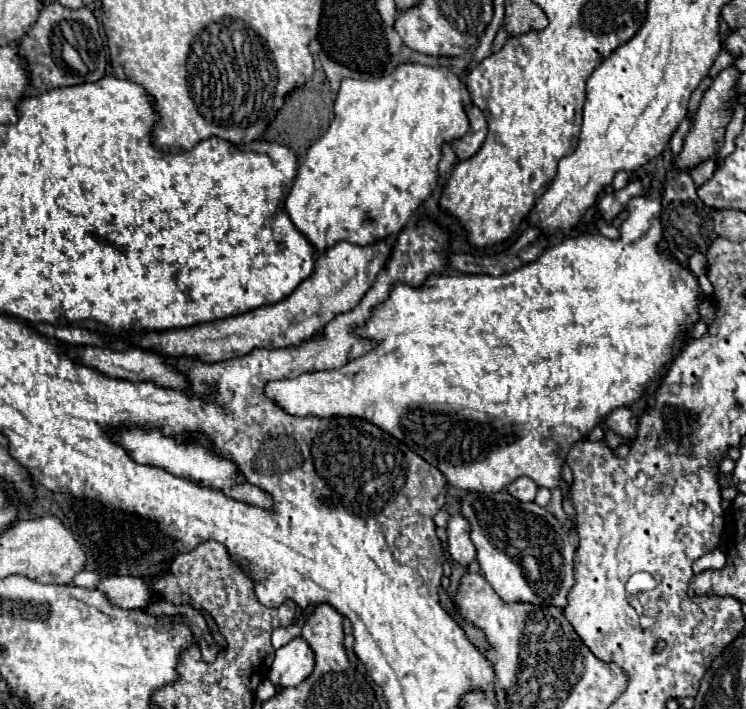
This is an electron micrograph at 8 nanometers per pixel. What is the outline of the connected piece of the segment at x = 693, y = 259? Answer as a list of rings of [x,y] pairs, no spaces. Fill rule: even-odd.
[[[700,252],[694,253],[688,259],[688,267],[696,276],[705,274],[707,272],[707,261],[705,255]]]

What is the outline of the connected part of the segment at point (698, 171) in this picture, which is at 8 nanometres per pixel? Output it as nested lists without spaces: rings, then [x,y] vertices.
[[[714,154],[710,160],[706,160],[706,164],[698,164],[698,168],[690,168],[690,176],[694,178],[696,186],[702,186],[704,182],[708,182],[714,176],[716,166],[718,166],[718,158]]]

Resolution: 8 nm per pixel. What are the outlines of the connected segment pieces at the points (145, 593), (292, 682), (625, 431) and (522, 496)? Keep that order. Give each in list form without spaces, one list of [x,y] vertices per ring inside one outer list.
[[[132,576],[104,578],[102,582],[98,582],[96,590],[100,590],[110,604],[124,610],[144,608],[152,600],[152,594],[144,578],[132,578]]]
[[[294,638],[292,642],[276,650],[268,678],[276,688],[292,688],[304,682],[312,668],[314,654],[310,646],[302,638]]]
[[[616,408],[612,410],[606,418],[604,418],[604,424],[614,430],[616,434],[624,436],[624,438],[632,438],[636,434],[636,418],[632,416],[632,412],[628,408]]]
[[[520,476],[518,480],[514,480],[510,486],[508,486],[508,492],[518,498],[520,502],[532,502],[536,498],[536,492],[538,492],[538,486],[534,484],[534,480],[530,480],[528,476]]]

